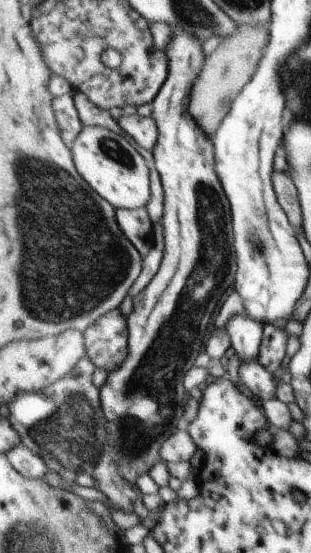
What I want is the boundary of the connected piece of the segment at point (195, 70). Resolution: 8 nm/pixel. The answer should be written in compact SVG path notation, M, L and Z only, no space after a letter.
M174 28L173 40L167 48L170 61L170 76L152 104L159 138L151 154L164 189L164 211L161 220L164 232L164 257L153 282L135 296L132 313L128 318L128 354L125 362L108 374L100 388L101 403L109 420L109 444L93 472L96 488L101 490L113 506L133 513L133 504L139 498L137 478L139 474L149 476L151 468L162 461L161 448L181 427L189 395L185 390L185 376L195 367L195 360L207 352L207 340L215 332L215 320L219 320L219 309L227 304L228 296L235 296L237 277L237 252L231 204L225 196L223 184L215 170L215 144L197 120L191 116L190 103L195 84L206 64L203 43L195 34Z

